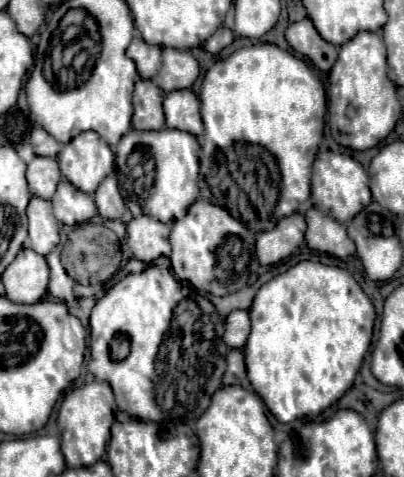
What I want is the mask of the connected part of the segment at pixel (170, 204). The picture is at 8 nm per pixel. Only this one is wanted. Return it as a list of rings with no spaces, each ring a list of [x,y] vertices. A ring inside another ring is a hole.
[[[131,130],[129,134],[125,134],[121,138],[119,144],[119,152],[117,158],[121,160],[121,154],[125,154],[125,158],[137,150],[137,146],[149,146],[153,158],[155,158],[155,184],[153,184],[153,192],[151,196],[145,200],[143,212],[151,214],[153,218],[171,224],[179,218],[183,218],[187,214],[187,208],[197,200],[199,196],[199,186],[197,186],[197,174],[199,174],[199,142],[195,136],[191,136],[189,132],[181,132],[181,130],[161,130],[161,132],[137,132]]]

